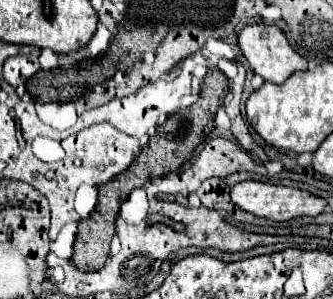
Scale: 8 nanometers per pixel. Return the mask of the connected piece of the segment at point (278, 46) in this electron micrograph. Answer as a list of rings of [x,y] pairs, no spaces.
[[[256,23],[256,25],[244,27],[238,35],[238,45],[240,45],[244,57],[248,59],[252,71],[256,75],[264,77],[264,81],[270,81],[270,83],[284,83],[294,71],[304,71],[308,67],[308,61],[292,49],[284,31],[276,25]]]

